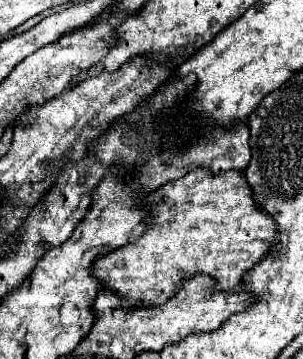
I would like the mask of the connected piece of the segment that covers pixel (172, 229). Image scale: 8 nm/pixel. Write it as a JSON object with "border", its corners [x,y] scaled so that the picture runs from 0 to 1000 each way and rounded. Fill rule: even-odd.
{"border":[[[653,465],[620,487],[535,515],[488,549],[488,560],[515,593],[495,643],[482,643],[482,655],[469,655],[455,671],[396,688],[389,699],[363,699],[363,710],[310,727],[304,749],[310,772],[343,783],[343,799],[376,805],[442,850],[475,838],[488,850],[541,844],[554,827],[568,827],[568,799],[594,799],[601,783],[640,772],[647,760],[706,772],[733,811],[772,811],[805,783],[805,766],[878,716],[878,705],[911,682],[924,660],[911,616],[838,560],[832,521],[792,476],[700,487],[693,471]]]}

